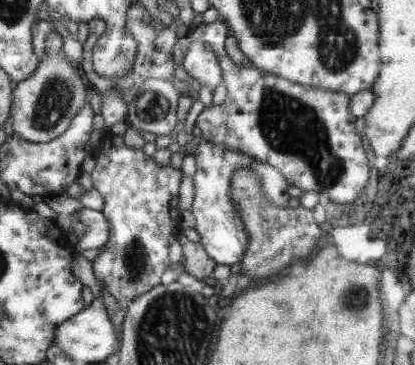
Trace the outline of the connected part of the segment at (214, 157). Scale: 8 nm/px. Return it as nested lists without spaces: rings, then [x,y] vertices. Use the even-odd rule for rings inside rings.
[[[201,140],[196,149],[193,150],[195,158],[195,172],[191,176],[194,194],[190,206],[190,212],[194,217],[194,230],[198,233],[199,243],[204,252],[216,263],[226,264],[233,268],[238,262],[243,260],[244,250],[247,248],[247,231],[240,215],[236,213],[234,198],[231,198],[231,176],[236,170],[250,168],[258,180],[260,180],[260,192],[262,196],[280,208],[286,207],[286,200],[290,197],[286,188],[290,184],[284,182],[283,174],[279,173],[273,166],[268,166],[259,159],[252,158],[240,151],[224,149],[220,145],[212,144],[206,140]]]

